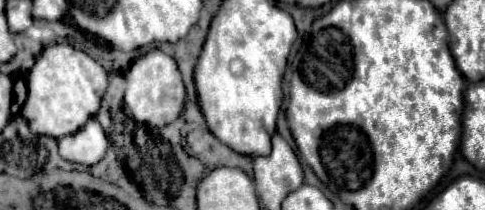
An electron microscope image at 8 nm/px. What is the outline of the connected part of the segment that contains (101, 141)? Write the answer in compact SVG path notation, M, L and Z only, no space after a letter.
M90 118L86 126L82 126L82 130L78 130L76 134L60 138L58 148L60 148L62 158L92 166L104 158L106 148L108 148L108 138L102 126L98 124L98 120Z

